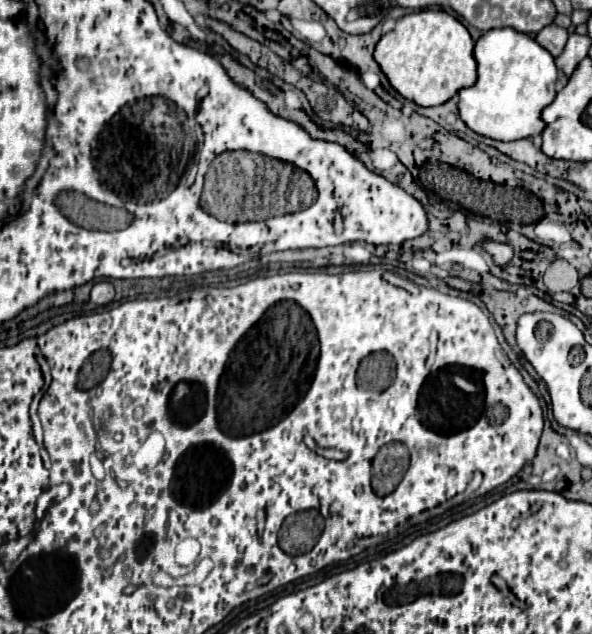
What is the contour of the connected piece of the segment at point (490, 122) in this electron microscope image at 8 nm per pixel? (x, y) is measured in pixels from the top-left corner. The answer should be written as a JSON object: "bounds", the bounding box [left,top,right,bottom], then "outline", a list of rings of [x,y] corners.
{"bounds":[458,26,558,142],"outline":[[[506,26],[484,32],[476,42],[474,56],[478,62],[478,82],[458,92],[460,118],[466,126],[482,136],[504,142],[542,134],[546,124],[540,114],[556,98],[558,80],[558,68],[550,52],[534,38]]]}

